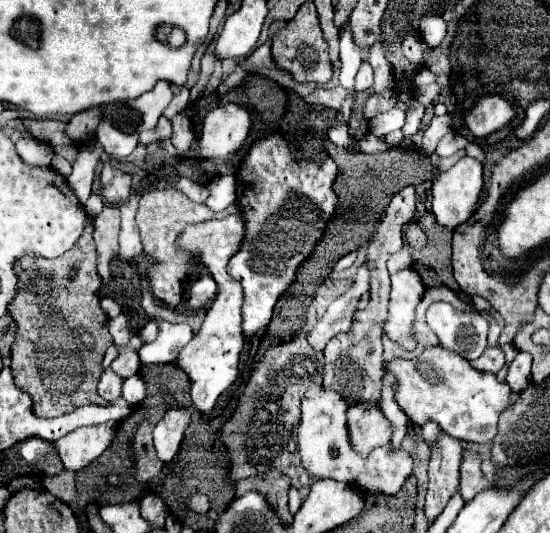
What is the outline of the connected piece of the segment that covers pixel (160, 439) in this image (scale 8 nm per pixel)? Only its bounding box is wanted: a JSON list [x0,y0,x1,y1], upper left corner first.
[154,408,190,464]

